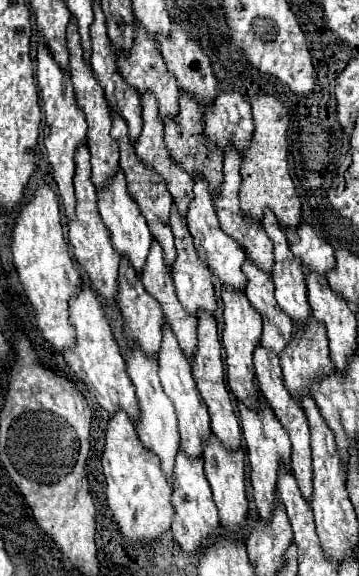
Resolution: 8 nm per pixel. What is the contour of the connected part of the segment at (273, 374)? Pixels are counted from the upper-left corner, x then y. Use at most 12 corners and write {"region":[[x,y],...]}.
{"region":[[257,343],[259,391],[287,429],[291,467],[311,499],[309,425],[287,393],[279,357]]}

